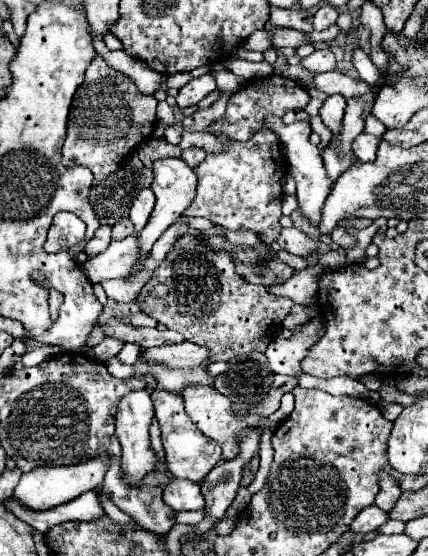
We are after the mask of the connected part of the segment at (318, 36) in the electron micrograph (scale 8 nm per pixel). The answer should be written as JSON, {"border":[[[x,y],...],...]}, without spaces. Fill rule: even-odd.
{"border":[[[335,24],[328,28],[327,30],[323,31],[316,31],[313,30],[307,35],[309,36],[310,40],[313,40],[314,42],[324,42],[324,41],[330,41],[335,39],[335,37],[340,33],[338,26]]]}

